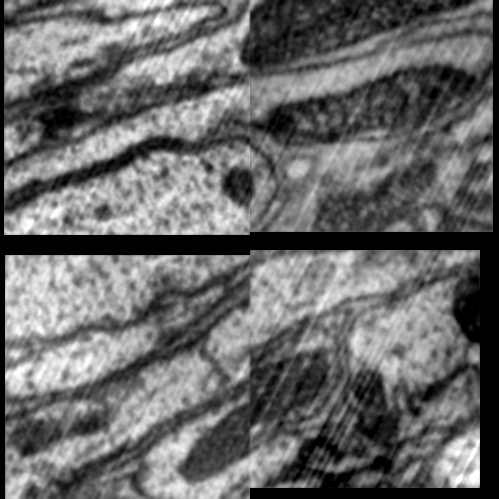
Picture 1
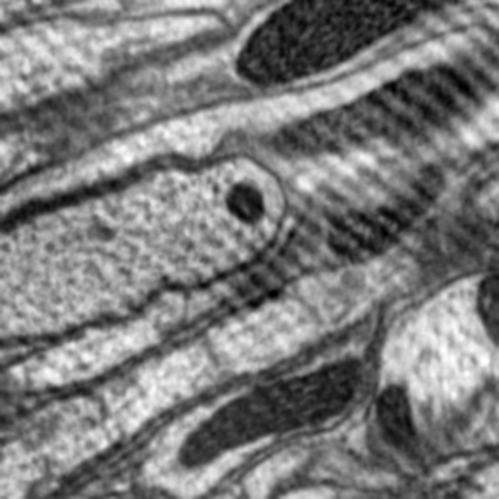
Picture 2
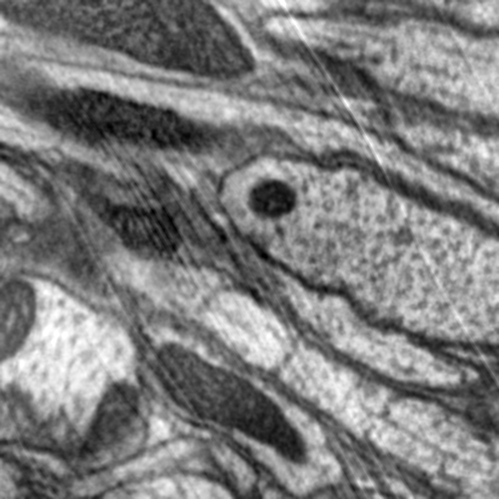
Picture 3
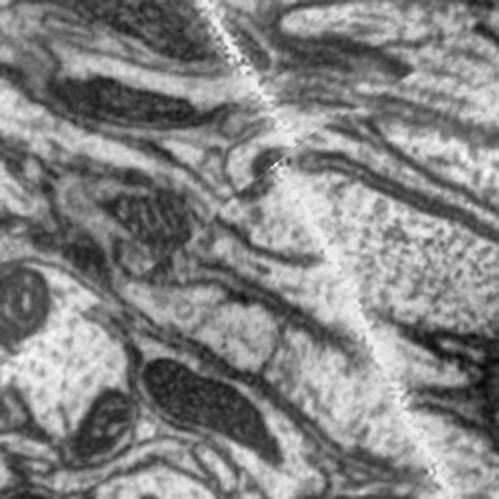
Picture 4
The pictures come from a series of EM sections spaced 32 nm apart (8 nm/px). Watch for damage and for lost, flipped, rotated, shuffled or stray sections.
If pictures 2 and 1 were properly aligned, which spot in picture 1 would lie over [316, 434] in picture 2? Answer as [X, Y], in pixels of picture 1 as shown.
[300, 422]

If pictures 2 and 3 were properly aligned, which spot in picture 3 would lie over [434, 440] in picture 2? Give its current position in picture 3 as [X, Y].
[69, 434]

